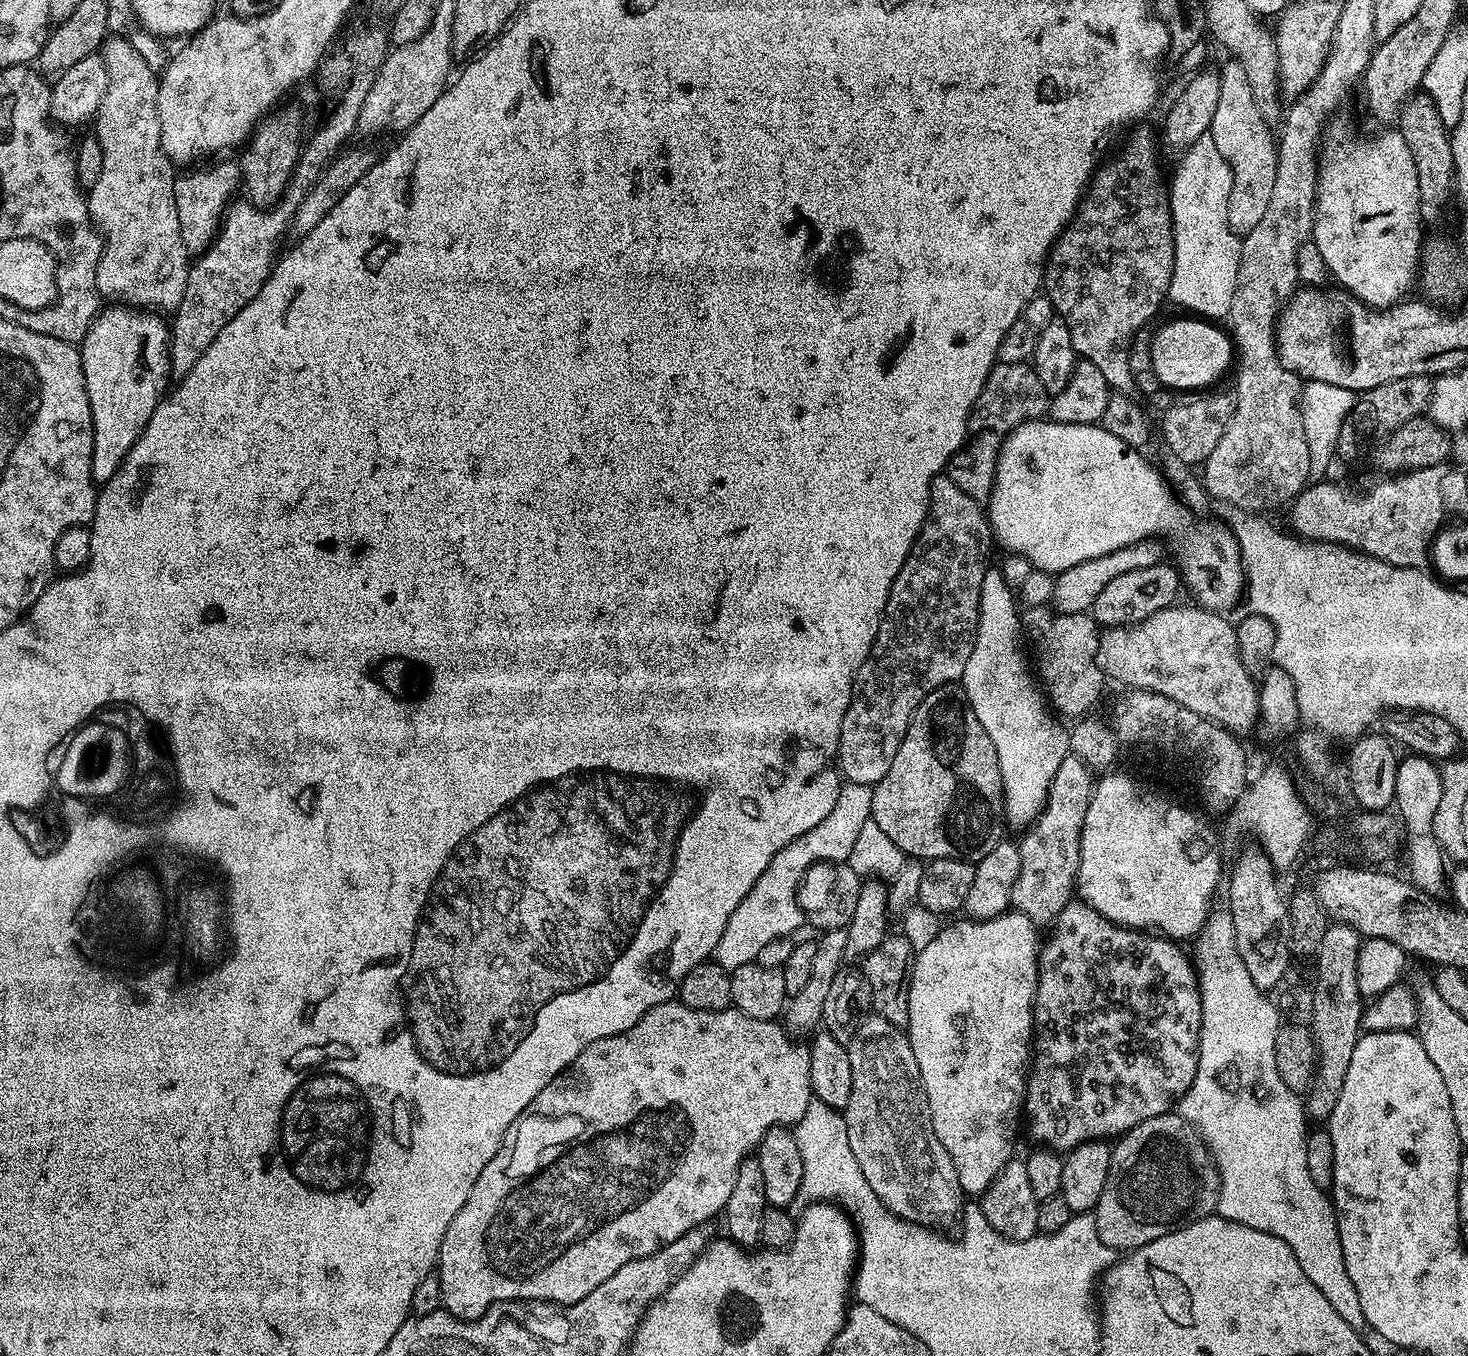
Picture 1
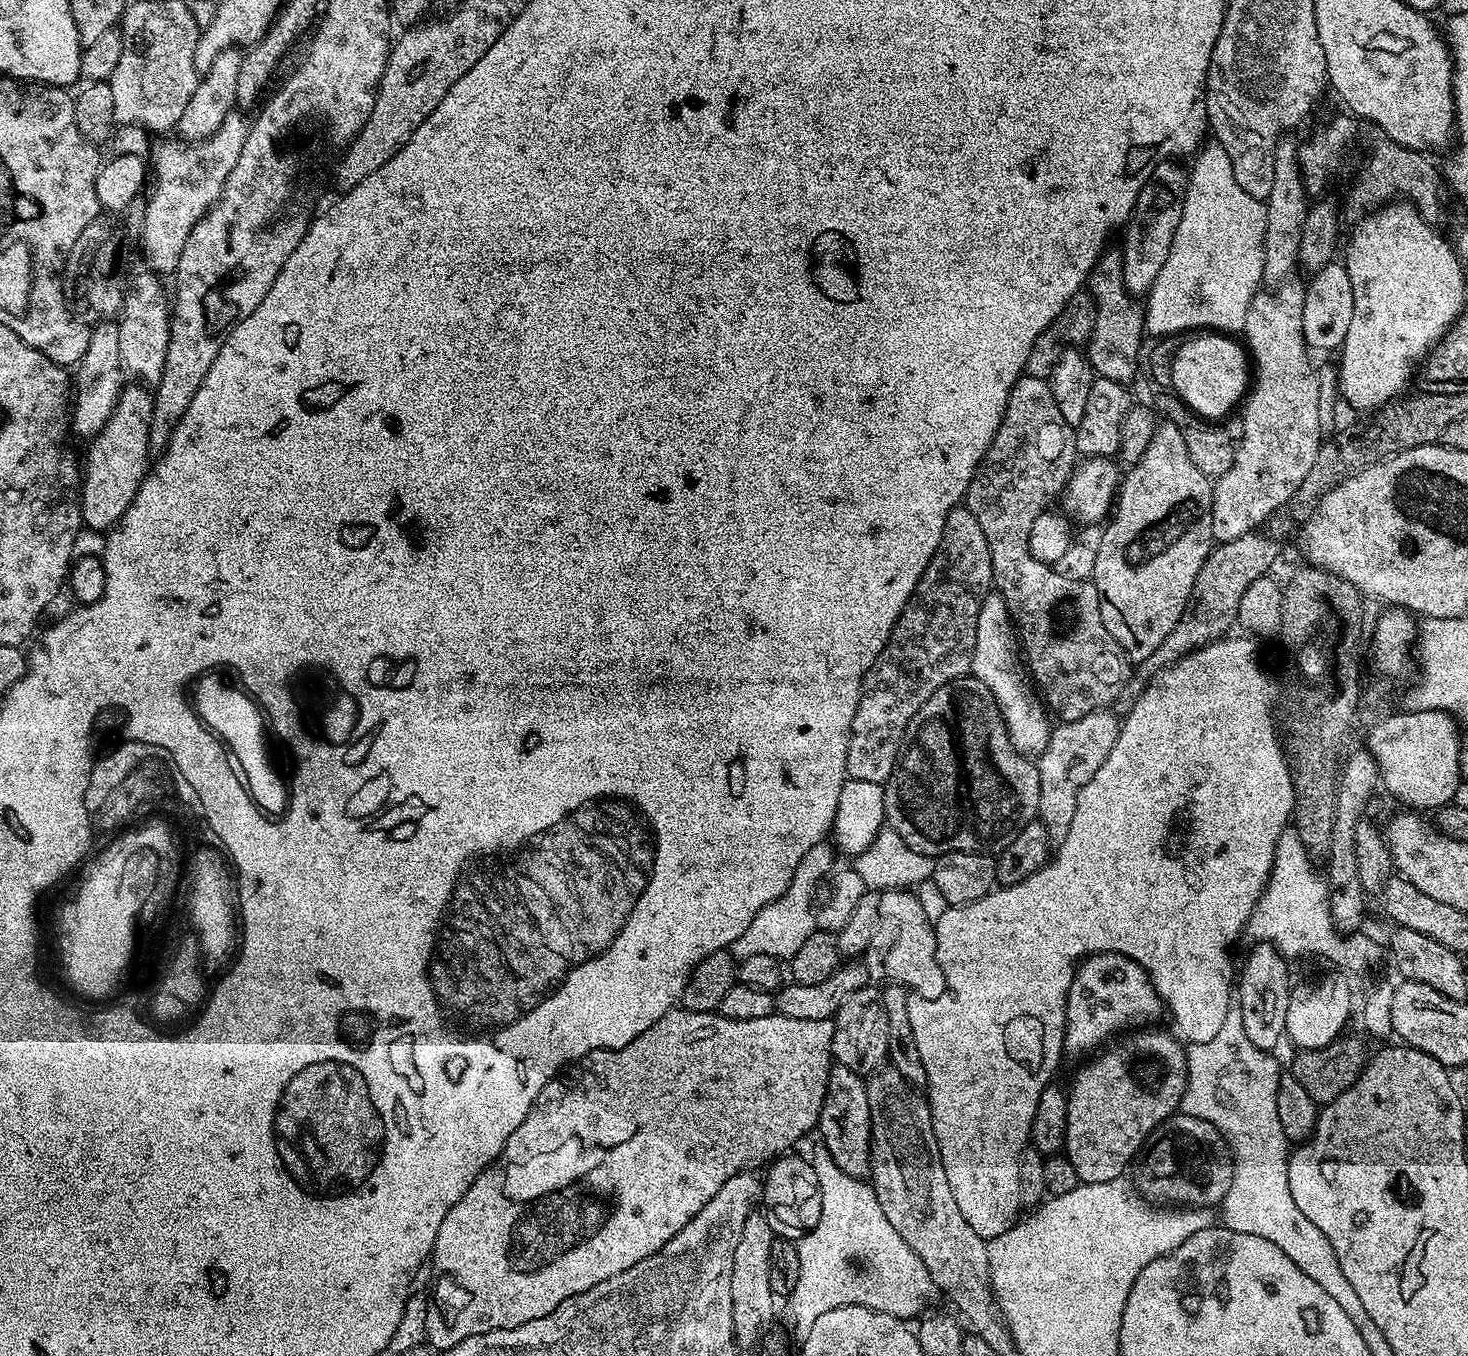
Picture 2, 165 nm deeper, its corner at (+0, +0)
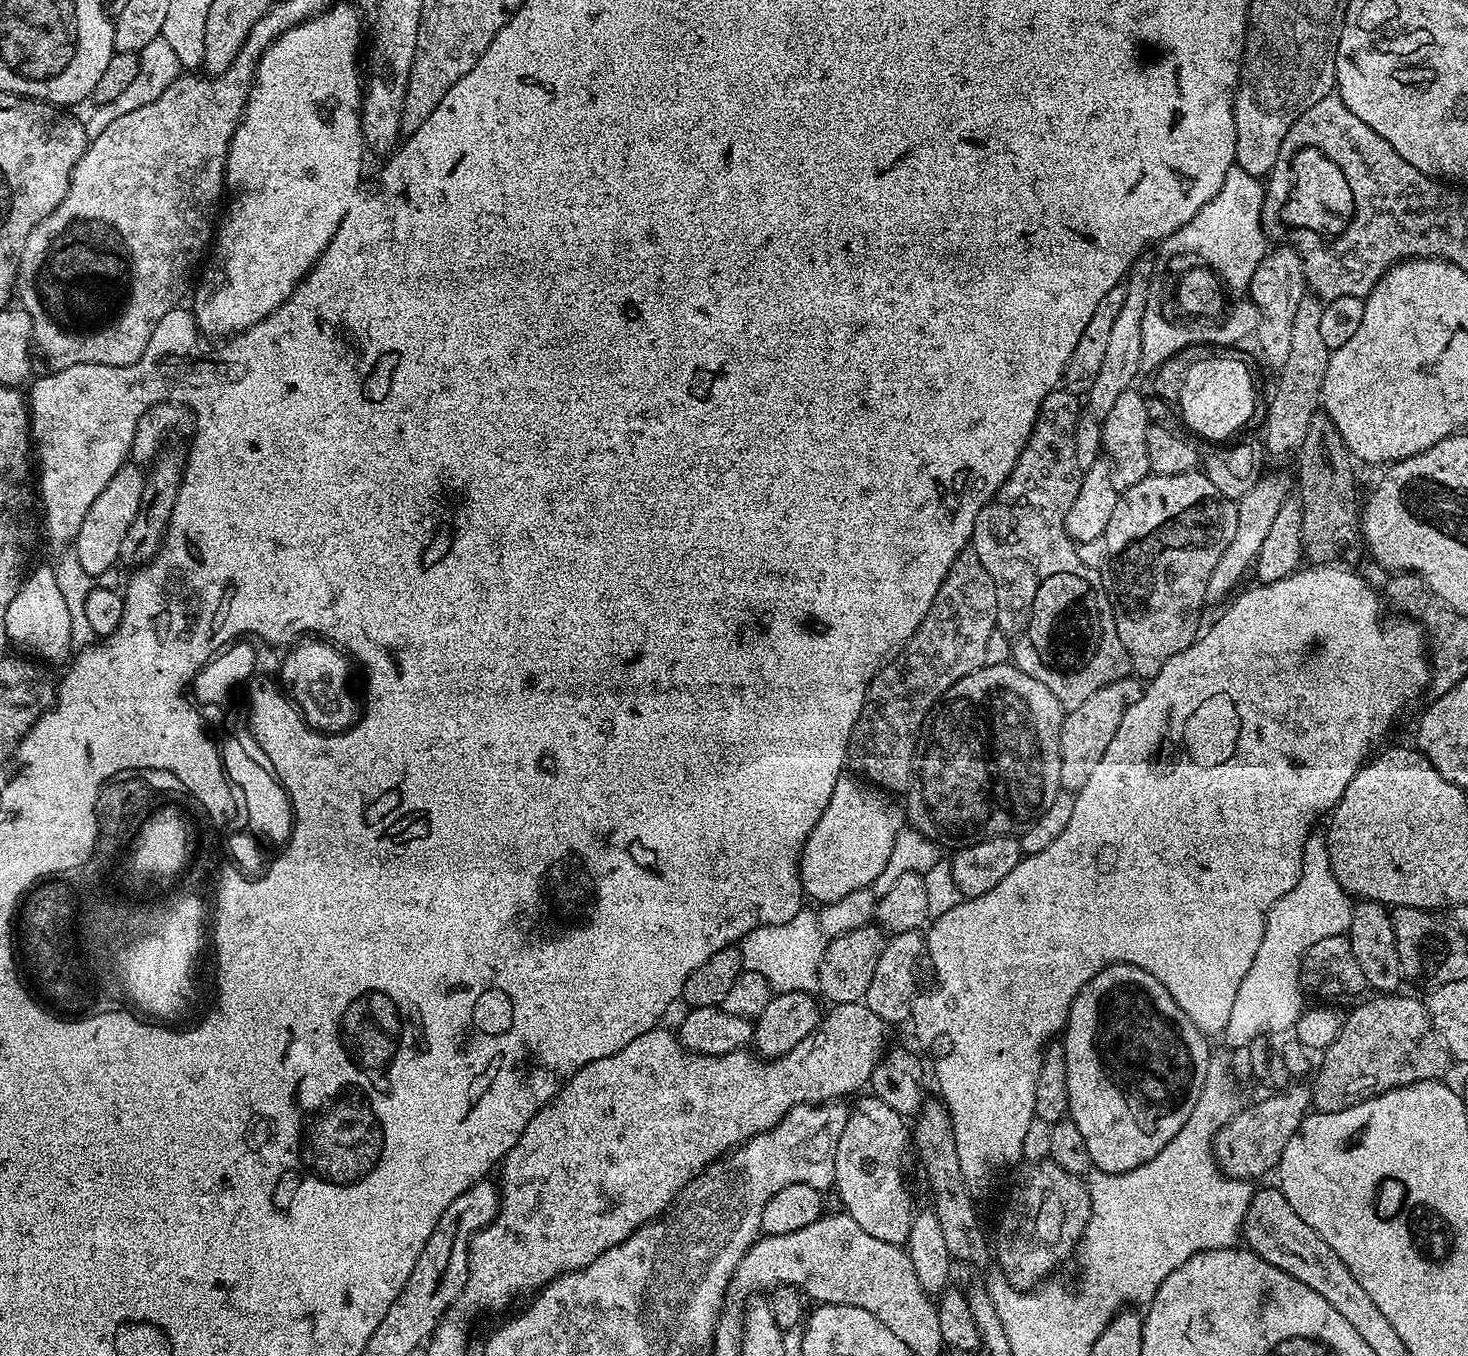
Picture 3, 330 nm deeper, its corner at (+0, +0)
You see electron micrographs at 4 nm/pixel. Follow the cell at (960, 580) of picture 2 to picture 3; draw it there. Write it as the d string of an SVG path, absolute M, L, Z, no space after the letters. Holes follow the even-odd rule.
M965 550L958 554L954 566L946 574L942 586L938 586L938 594L916 633L906 642L906 646L897 656L892 657L868 686L868 693L862 706L862 714L858 714L858 722L850 734L848 743L847 767L857 777L863 778L869 785L883 790L885 793L907 793L914 779L914 761L918 756L918 737L921 735L924 721L936 703L966 674L976 672L984 667L986 642L990 634L997 631L996 615L998 614L998 594L994 586L994 578L986 574L986 566L978 562L978 554Z

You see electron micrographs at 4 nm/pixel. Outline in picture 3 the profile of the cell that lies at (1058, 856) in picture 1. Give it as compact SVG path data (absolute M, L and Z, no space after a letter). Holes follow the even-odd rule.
M1136 678L1110 682L1102 686L1102 690L1094 690L1094 694L1090 694L1090 698L1082 702L1082 706L1065 715L1060 731L1060 786L1063 791L1075 794L1082 786L1086 786L1091 772L1098 767L1102 754L1106 754L1110 738L1114 738L1118 726L1122 726L1122 714L1126 714L1126 710L1139 698L1141 691L1141 681Z

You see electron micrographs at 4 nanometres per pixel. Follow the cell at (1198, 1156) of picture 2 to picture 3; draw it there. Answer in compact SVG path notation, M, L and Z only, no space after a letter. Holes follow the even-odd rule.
M1289 1083L1283 1090L1273 1091L1269 1100L1260 1100L1253 1108L1241 1107L1240 1113L1212 1140L1212 1152L1216 1156L1216 1164L1225 1176L1232 1180L1256 1182L1259 1176L1275 1169L1282 1158L1282 1150L1296 1139L1302 1125L1304 1115L1312 1108L1312 1089L1307 1083Z

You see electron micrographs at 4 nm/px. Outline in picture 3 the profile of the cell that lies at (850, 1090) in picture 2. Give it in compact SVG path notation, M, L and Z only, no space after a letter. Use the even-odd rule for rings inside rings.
M871 1094L864 1095L856 1105L851 1105L846 1130L842 1130L842 1138L838 1138L834 1192L840 1195L846 1215L854 1218L866 1234L881 1242L904 1246L914 1215L912 1196L904 1185L904 1151L910 1148L910 1128L905 1117L890 1110L886 1102Z

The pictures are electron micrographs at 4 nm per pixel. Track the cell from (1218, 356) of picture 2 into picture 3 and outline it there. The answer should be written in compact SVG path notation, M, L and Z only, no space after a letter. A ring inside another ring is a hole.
M1209 354L1205 361L1190 366L1178 401L1180 416L1189 428L1187 431L1197 432L1204 440L1216 440L1212 442L1224 442L1235 437L1232 435L1256 412L1252 372L1251 367L1235 361L1231 354Z

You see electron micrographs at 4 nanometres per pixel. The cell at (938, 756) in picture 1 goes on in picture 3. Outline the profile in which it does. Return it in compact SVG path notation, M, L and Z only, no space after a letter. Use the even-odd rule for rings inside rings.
M1011 662L1007 664L985 664L978 671L966 674L966 678L954 682L954 686L950 686L950 690L946 690L944 697L936 703L935 708L928 713L928 718L924 721L922 751L919 753L918 763L914 768L914 779L906 793L906 799L908 799L906 820L911 829L920 832L944 850L947 848L952 848L951 850L969 848L972 844L990 838L1016 836L1023 833L1028 825L1033 824L1042 814L1046 814L1050 802L1054 802L1054 798L1062 790L1060 786L1060 774L1062 772L1060 731L1065 715L1064 709L1054 698L1054 694L1050 694L1050 690L1046 690L1046 686L1042 686L1042 682L1038 682L1038 678L1030 678L1030 674L1026 674Z

